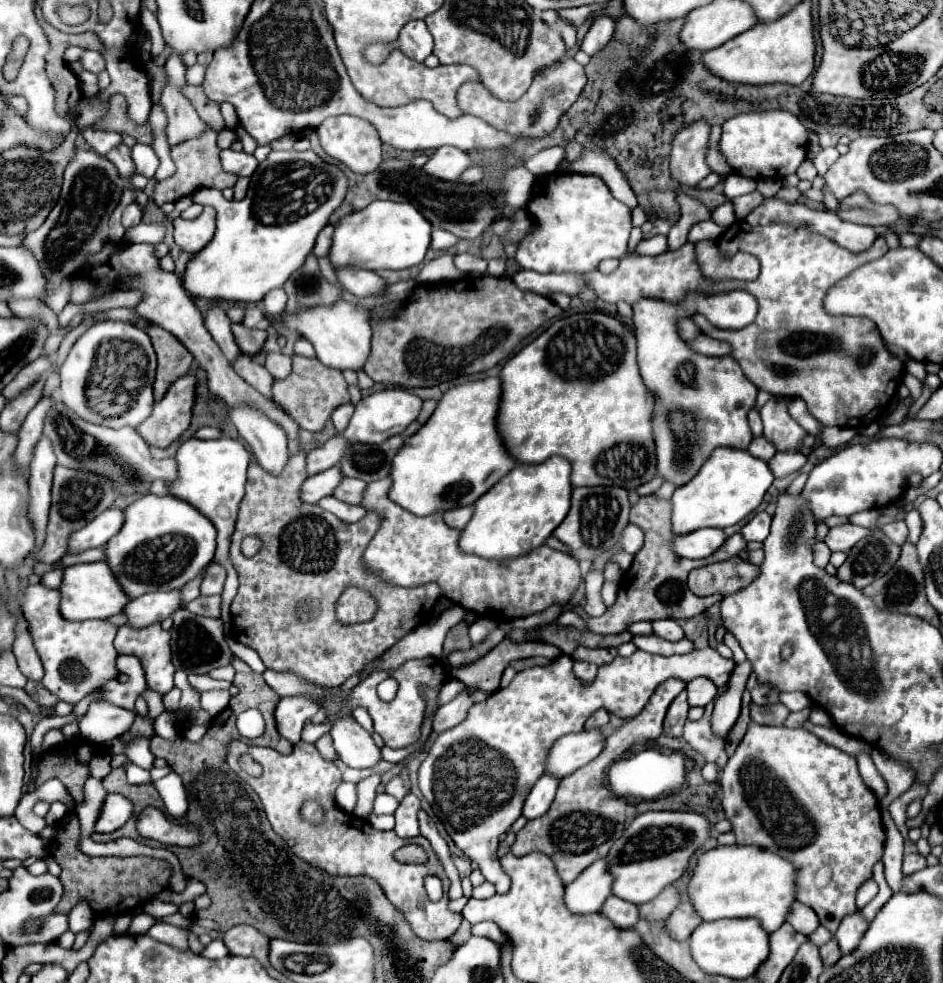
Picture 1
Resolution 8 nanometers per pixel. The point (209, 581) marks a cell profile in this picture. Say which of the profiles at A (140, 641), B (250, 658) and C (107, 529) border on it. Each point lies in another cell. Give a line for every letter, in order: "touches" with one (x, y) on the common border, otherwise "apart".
A: apart
B: apart
C: apart

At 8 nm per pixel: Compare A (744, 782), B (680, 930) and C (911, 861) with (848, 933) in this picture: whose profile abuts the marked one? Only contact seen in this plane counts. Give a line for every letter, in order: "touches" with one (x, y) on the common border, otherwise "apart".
A: touches (843, 918)
B: apart
C: apart

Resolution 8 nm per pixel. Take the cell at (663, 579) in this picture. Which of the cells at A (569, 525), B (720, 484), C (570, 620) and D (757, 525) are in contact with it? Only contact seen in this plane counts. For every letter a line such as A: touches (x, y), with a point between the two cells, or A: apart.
A: touches (629, 513)
B: touches (669, 517)
C: touches (580, 618)
D: touches (742, 537)

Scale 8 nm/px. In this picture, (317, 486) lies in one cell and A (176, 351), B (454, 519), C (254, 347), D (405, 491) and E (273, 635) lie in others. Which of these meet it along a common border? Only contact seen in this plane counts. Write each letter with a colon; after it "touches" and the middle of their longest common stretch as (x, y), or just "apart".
A: apart
B: apart
C: apart
D: apart
E: touches (300, 497)

